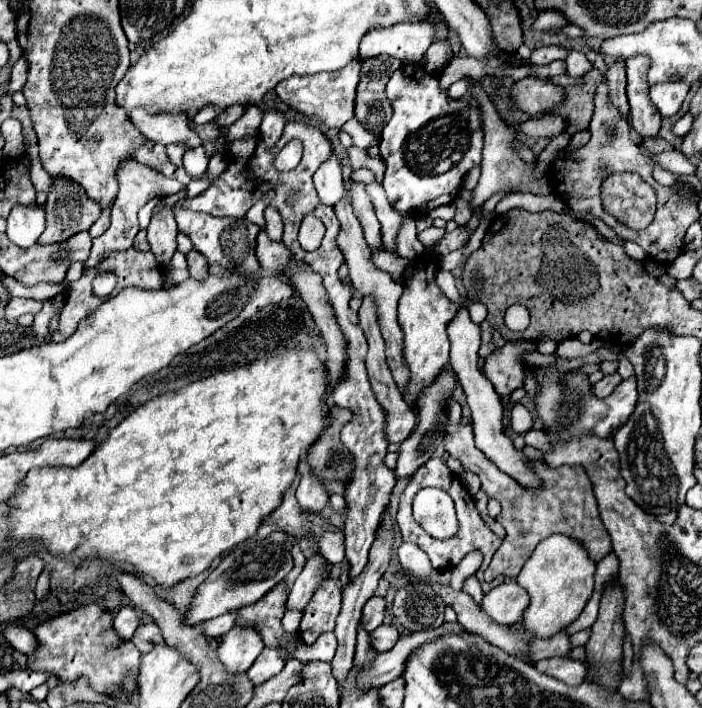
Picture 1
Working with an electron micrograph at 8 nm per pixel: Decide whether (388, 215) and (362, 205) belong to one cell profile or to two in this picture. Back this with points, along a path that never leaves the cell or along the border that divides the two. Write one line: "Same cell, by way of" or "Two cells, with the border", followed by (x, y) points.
Two cells, with the border (365, 185), (365, 191), (371, 198), (372, 204), (374, 205), (376, 216), (378, 217), (378, 220), (381, 224), (383, 244), (382, 249)

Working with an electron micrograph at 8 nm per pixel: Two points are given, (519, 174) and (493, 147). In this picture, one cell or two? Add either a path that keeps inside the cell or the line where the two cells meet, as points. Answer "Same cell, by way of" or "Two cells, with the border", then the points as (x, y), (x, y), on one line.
Same cell, by way of (509, 158)

